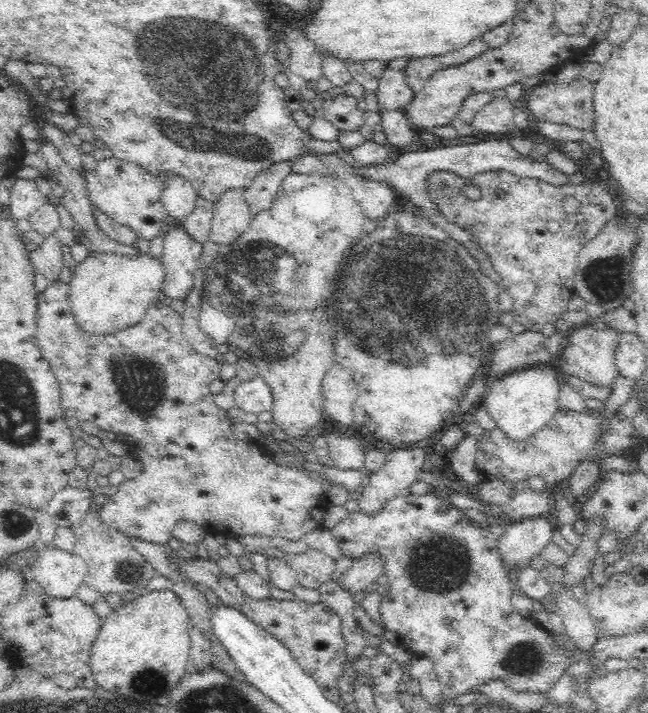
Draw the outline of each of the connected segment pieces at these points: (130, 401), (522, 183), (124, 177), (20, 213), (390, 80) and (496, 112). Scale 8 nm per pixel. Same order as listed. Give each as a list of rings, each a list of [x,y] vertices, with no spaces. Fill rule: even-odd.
[[[60,281],[50,283],[46,289],[37,296],[37,313],[36,313],[36,332],[35,339],[37,347],[42,353],[43,359],[48,363],[50,370],[58,378],[60,383],[60,405],[62,405],[62,413],[64,416],[78,419],[78,421],[95,422],[102,431],[108,431],[128,436],[127,449],[132,448],[132,456],[136,456],[136,461],[143,464],[142,473],[133,478],[133,481],[124,481],[116,486],[116,493],[106,498],[98,511],[100,519],[107,525],[127,537],[142,539],[143,541],[158,544],[173,544],[170,532],[172,526],[178,520],[192,520],[196,522],[200,528],[204,526],[212,526],[214,530],[223,530],[225,533],[235,538],[242,536],[262,536],[275,538],[280,537],[286,540],[300,540],[308,532],[323,527],[324,512],[331,505],[326,499],[325,491],[327,486],[317,473],[310,473],[304,469],[288,468],[278,465],[272,454],[269,454],[264,447],[257,442],[242,442],[236,439],[232,432],[232,423],[226,416],[226,412],[219,408],[213,400],[209,386],[213,380],[219,379],[220,363],[215,358],[201,355],[193,350],[193,346],[186,340],[183,333],[183,320],[180,314],[170,309],[168,304],[163,300],[159,300],[146,309],[145,316],[138,324],[132,325],[124,330],[115,332],[114,334],[92,335],[86,334],[75,323],[74,315],[70,310],[68,300],[69,283],[64,284]]]
[[[446,170],[434,171],[428,175],[428,178],[425,181],[428,187],[428,193],[430,193],[430,199],[434,201],[434,204],[438,207],[438,210],[442,214],[446,214],[445,219],[448,222],[455,222],[458,226],[463,227],[470,234],[475,236],[475,238],[477,238],[479,248],[481,248],[481,250],[486,253],[486,256],[490,258],[489,261],[494,264],[494,270],[502,279],[502,289],[506,290],[510,296],[512,296],[514,303],[513,309],[510,312],[513,315],[513,320],[523,324],[524,328],[530,331],[541,332],[543,326],[546,326],[548,322],[555,322],[556,324],[556,322],[559,323],[559,321],[561,321],[561,315],[563,315],[564,312],[567,312],[568,302],[570,302],[570,299],[574,297],[575,290],[573,287],[573,276],[579,261],[580,250],[582,250],[582,247],[584,247],[585,244],[588,244],[590,240],[600,234],[600,230],[604,228],[604,224],[606,224],[606,222],[610,222],[610,220],[613,220],[618,214],[616,207],[614,206],[614,194],[607,189],[605,184],[602,183],[592,183],[588,181],[578,185],[571,185],[568,183],[558,188],[557,186],[538,179],[520,178],[511,172],[506,172],[505,170],[486,171],[480,174],[475,174],[471,178],[471,182],[475,184],[478,189],[480,189],[480,193],[482,193],[482,198],[472,200],[466,198],[466,196],[464,196],[461,192],[461,189],[464,188],[464,184],[466,183],[466,179],[463,179],[461,176],[454,174],[453,172],[448,172]],[[566,196],[574,196],[574,198],[578,198],[578,200],[580,200],[580,204],[582,204],[582,212],[580,212],[580,214],[570,216],[570,214],[562,212],[560,200],[562,200],[562,198],[566,198]]]
[[[104,157],[94,164],[94,170],[82,172],[82,175],[88,188],[88,200],[93,206],[118,224],[130,227],[139,240],[151,241],[165,231],[169,214],[160,201],[165,188],[162,179],[146,172],[140,165],[116,157]]]
[[[13,177],[9,207],[14,219],[27,219],[46,201],[46,197],[39,192],[34,180]]]
[[[386,68],[377,78],[375,97],[386,111],[403,109],[413,99],[414,92],[409,89],[403,71]]]
[[[494,97],[475,114],[471,125],[476,131],[486,134],[514,132],[517,130],[512,113],[514,105],[515,103],[506,97]]]

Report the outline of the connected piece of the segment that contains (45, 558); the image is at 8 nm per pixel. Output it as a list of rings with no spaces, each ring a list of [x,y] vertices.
[[[55,546],[40,550],[30,566],[31,579],[44,589],[46,595],[57,599],[74,597],[78,587],[84,583],[86,573],[87,564],[79,555],[60,550]]]

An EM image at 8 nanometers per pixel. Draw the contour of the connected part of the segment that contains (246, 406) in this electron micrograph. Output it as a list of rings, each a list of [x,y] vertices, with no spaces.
[[[260,376],[250,381],[240,381],[234,392],[235,407],[259,416],[271,412],[274,404],[270,386]]]

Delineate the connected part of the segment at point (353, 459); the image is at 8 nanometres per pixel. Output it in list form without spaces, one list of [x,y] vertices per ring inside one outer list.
[[[326,432],[327,445],[331,460],[339,470],[363,470],[366,455],[361,450],[361,442],[350,436],[338,436],[335,432]]]

